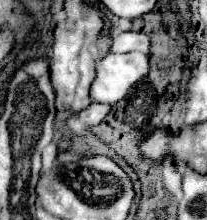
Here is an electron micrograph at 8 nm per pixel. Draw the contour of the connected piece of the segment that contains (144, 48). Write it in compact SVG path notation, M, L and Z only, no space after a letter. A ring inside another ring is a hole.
M123 32L123 34L113 38L111 52L133 52L133 50L139 50L139 52L149 54L149 48L151 48L151 40L149 40L147 34L143 34L143 32Z

